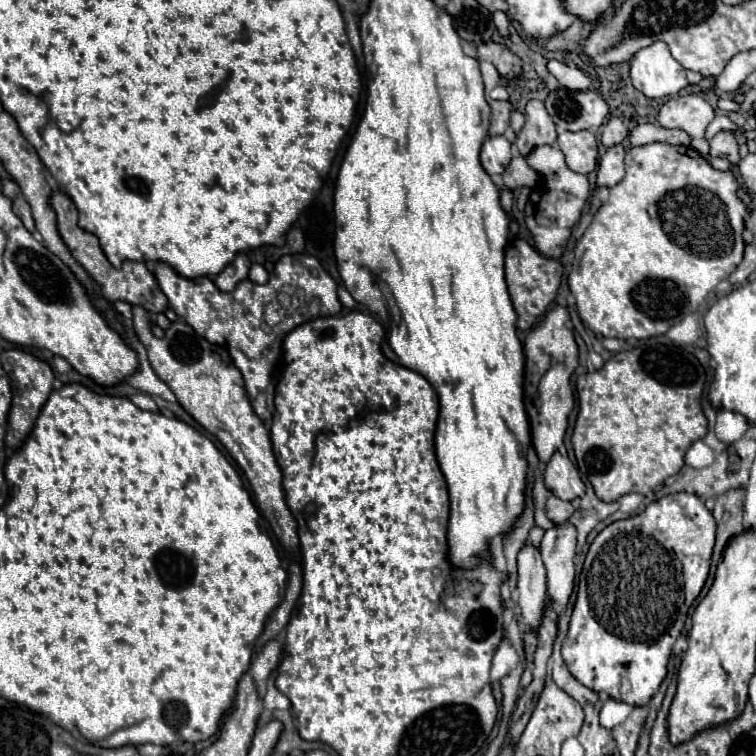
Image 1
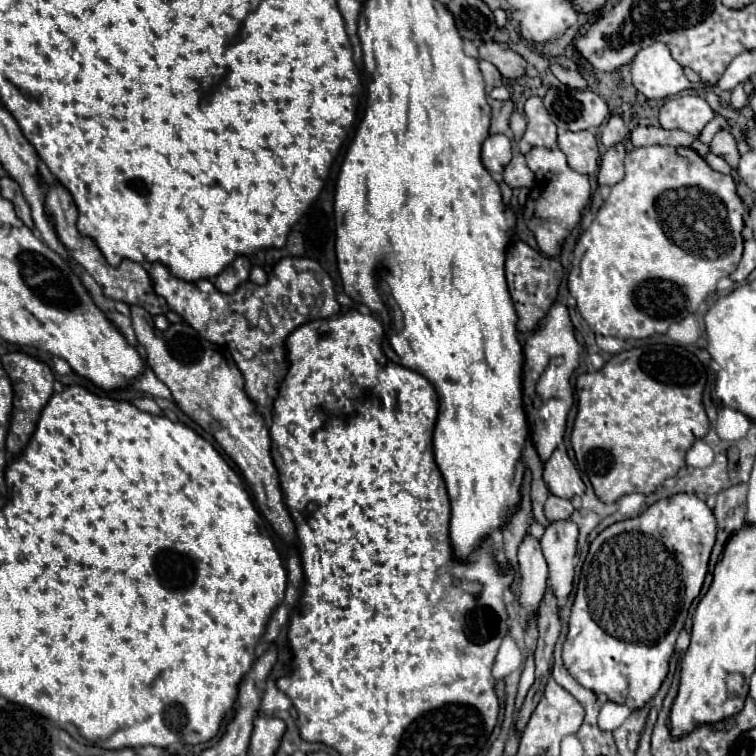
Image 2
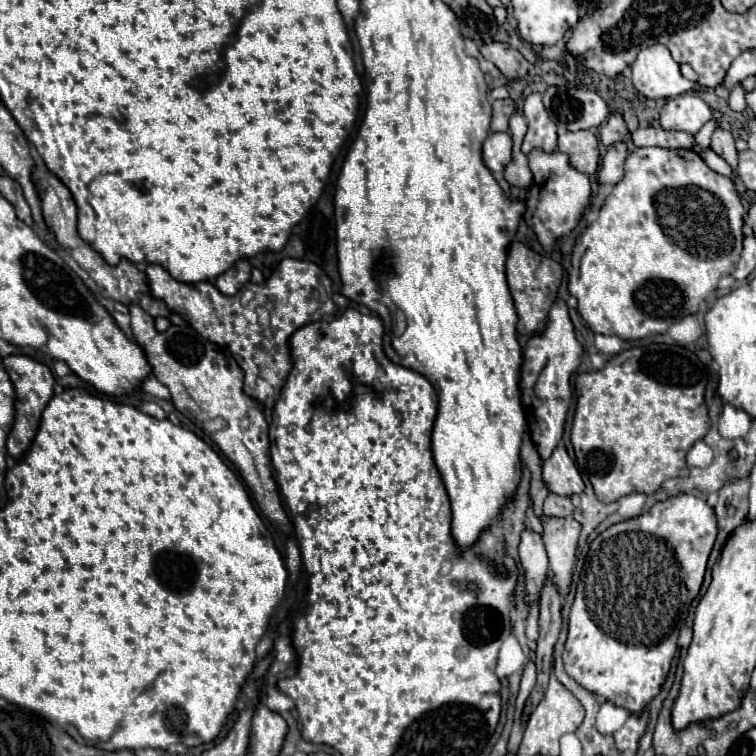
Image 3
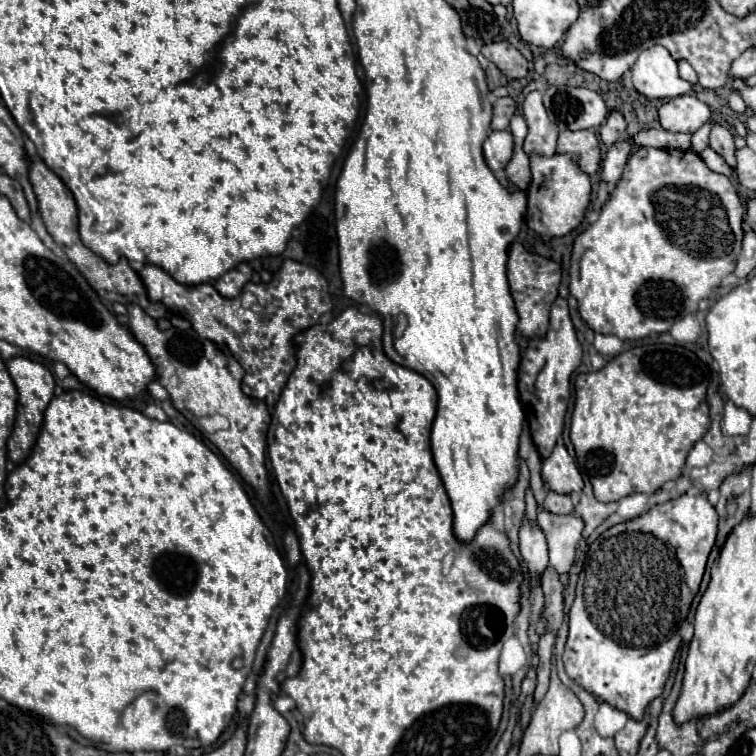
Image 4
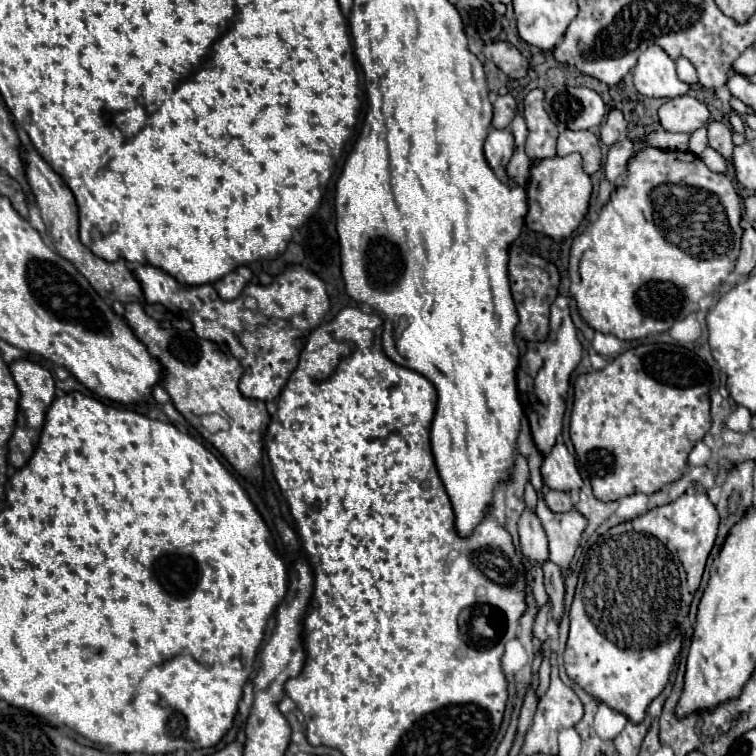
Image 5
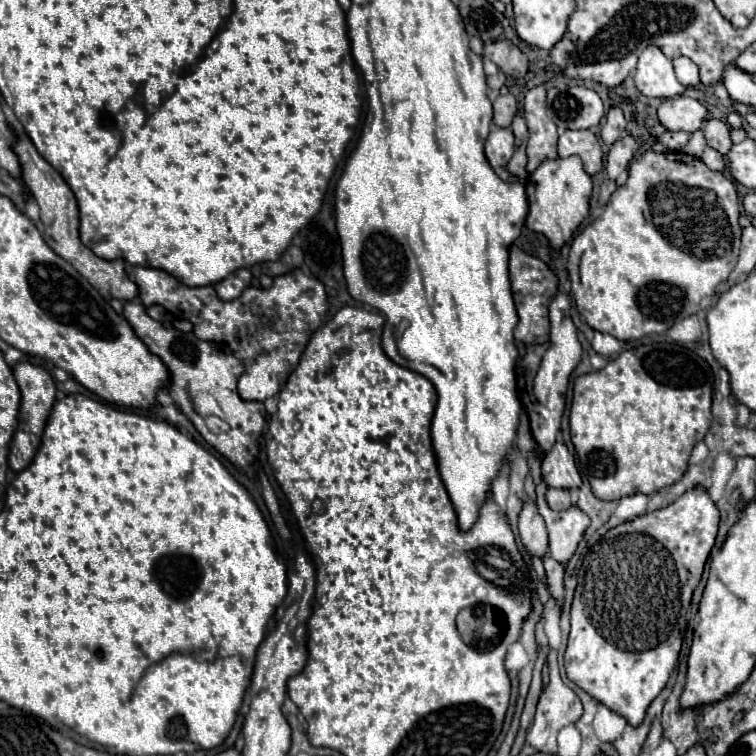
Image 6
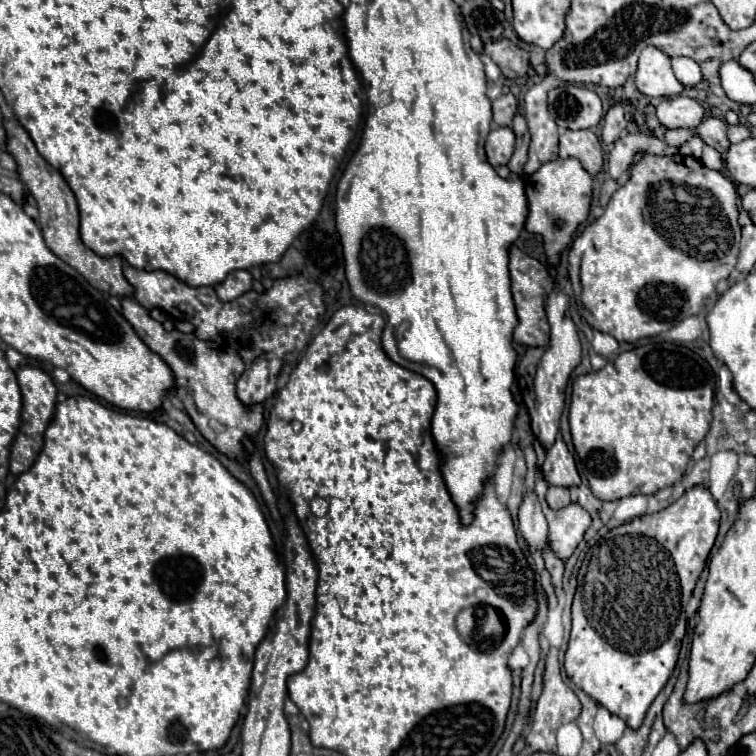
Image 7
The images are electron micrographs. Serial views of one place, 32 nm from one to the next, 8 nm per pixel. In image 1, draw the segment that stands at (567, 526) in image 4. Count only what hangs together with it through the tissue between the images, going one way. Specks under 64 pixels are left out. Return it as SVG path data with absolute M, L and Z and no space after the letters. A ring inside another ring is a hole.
M566 522L546 530L540 550L548 570L548 596L554 604L554 612L560 614L574 590L576 528Z

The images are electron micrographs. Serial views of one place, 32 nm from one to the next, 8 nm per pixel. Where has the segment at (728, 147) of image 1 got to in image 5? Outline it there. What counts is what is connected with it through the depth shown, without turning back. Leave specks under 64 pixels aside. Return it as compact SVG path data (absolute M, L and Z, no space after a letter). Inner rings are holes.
M716 120L708 122L708 144L716 152L720 152L726 160L730 160L734 144L732 144L732 132L730 132L730 128L726 124L716 122Z

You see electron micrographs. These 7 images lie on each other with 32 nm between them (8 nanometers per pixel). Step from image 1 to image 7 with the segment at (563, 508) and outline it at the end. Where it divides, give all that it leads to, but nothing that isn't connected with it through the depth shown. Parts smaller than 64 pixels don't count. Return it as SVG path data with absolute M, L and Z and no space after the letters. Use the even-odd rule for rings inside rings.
M548 486L548 492L546 492L546 502L552 510L558 510L558 508L564 508L570 504L570 492L566 488L558 488L558 486Z

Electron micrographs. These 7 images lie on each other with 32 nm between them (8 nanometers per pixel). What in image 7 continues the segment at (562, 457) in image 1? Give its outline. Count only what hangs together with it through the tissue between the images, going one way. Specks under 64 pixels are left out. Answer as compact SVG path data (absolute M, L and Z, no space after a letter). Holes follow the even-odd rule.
M560 434L556 438L556 442L552 444L552 448L548 448L546 462L544 462L542 470L544 470L544 478L548 484L566 486L566 488L580 484L580 474L576 470L574 456L566 448Z

